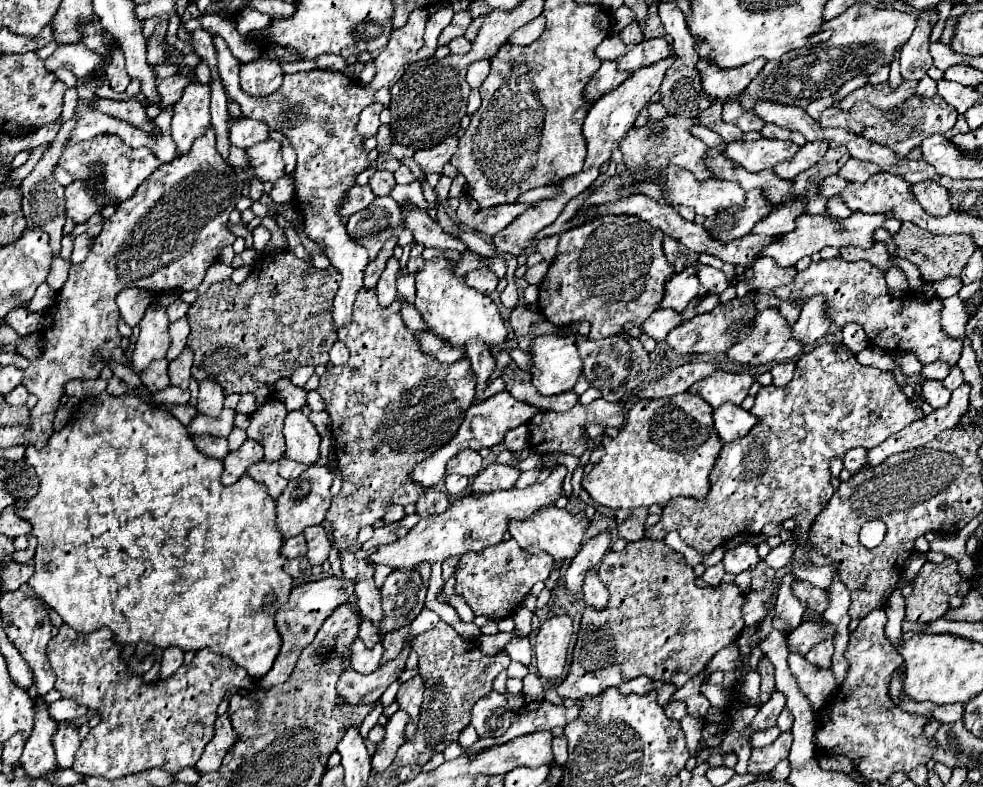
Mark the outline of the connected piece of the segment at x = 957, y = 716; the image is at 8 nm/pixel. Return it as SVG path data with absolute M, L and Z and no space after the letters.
M956 703L956 705L940 705L940 707L934 707L932 711L932 717L940 723L954 723L954 721L960 721L964 717L964 705Z

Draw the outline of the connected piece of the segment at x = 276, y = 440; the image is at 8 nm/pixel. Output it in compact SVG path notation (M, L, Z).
M270 399L256 413L252 413L252 423L246 429L246 435L264 447L264 457L268 461L280 461L284 457L284 417L284 403L278 399Z

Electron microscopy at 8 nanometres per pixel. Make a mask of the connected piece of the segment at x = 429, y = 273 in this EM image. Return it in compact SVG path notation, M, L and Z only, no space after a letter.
M434 257L416 271L416 309L422 313L432 333L446 339L452 347L464 349L470 339L482 339L492 349L506 347L506 327L498 307L488 295L468 287L464 277L454 273L454 265L452 259Z

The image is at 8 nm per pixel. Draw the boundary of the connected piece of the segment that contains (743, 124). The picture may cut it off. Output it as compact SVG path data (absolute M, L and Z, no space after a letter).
M744 111L744 115L742 115L742 117L738 117L736 127L738 127L738 129L742 129L742 131L760 131L760 129L764 127L764 121L762 121L762 119L758 119L758 117L754 117L754 113Z

